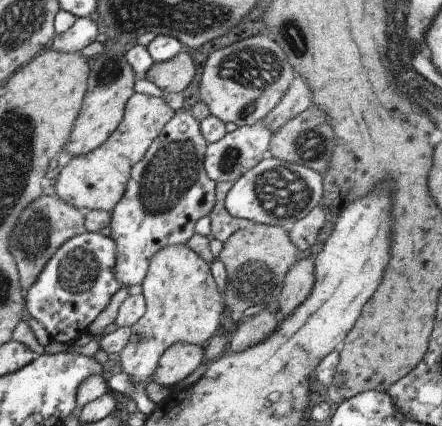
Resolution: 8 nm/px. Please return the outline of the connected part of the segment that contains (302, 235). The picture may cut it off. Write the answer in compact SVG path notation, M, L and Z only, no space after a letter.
M317 205L305 217L291 225L287 231L299 254L313 251L316 237L325 223L327 223L327 218L325 217L323 207Z

